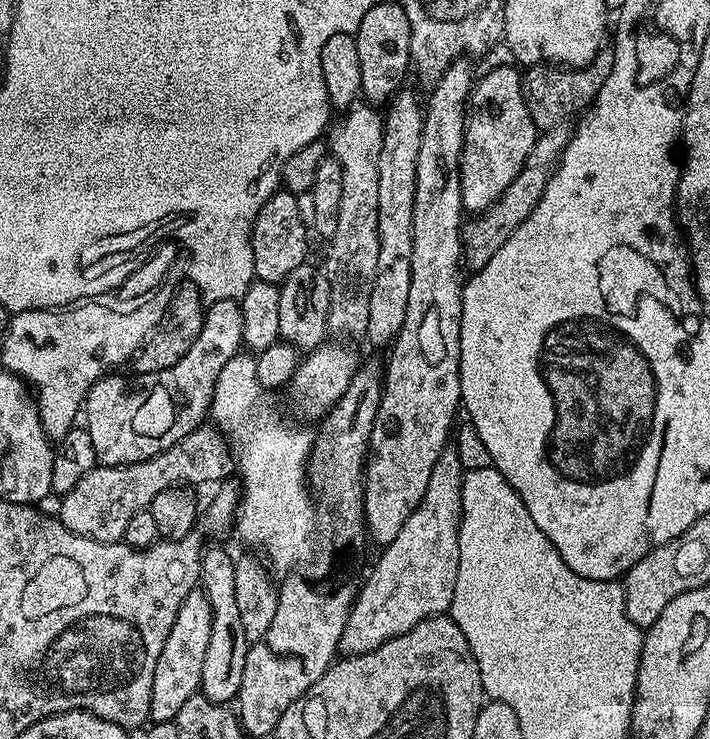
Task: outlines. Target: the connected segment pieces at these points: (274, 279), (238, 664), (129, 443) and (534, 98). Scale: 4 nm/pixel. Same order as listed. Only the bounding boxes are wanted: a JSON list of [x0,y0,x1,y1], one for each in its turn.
[[252,190,309,285],[199,548,250,705],[83,300,244,466],[522,50,612,129]]

